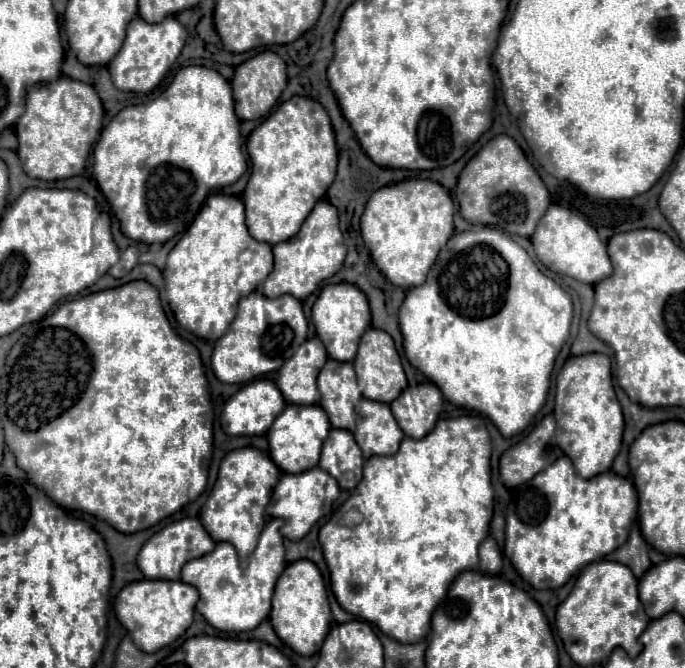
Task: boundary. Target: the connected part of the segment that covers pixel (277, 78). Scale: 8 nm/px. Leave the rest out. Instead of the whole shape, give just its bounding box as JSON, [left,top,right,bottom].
[232,51,288,121]

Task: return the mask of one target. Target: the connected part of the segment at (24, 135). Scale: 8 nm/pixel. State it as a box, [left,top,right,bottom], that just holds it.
[16,77,102,181]

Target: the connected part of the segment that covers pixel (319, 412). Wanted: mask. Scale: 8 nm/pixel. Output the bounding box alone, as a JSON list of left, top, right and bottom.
[268,405,330,473]

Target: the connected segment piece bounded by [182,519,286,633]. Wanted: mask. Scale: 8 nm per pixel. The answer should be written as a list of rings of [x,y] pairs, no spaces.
[[[270,519],[258,539],[254,553],[248,557],[248,565],[240,563],[236,549],[230,543],[216,543],[216,549],[200,559],[192,559],[182,567],[182,581],[194,585],[200,593],[196,611],[220,631],[252,631],[270,613],[274,585],[284,571],[284,539],[280,535],[282,519]]]

